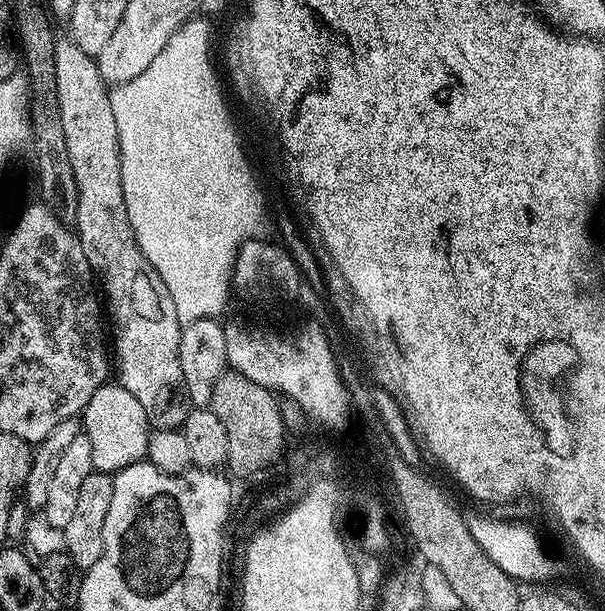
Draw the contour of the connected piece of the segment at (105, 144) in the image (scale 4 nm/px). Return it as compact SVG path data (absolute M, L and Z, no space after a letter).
M63 37L55 40L56 47L54 49L54 77L56 78L56 109L60 113L62 121L62 133L66 133L66 149L70 157L70 169L74 169L74 181L76 182L76 196L78 197L78 205L76 206L76 221L74 230L77 239L82 245L82 253L86 253L86 261L92 266L95 278L98 280L99 286L102 288L103 298L106 300L106 311L112 314L112 327L110 323L110 331L116 334L116 347L114 343L114 371L118 376L118 382L121 387L130 389L130 393L134 393L134 397L138 397L138 401L148 410L148 421L153 428L156 429L180 429L184 426L184 419L189 413L189 408L176 407L176 394L181 394L184 378L182 377L182 369L178 361L178 345L180 344L180 333L182 330L182 320L179 311L174 309L174 301L172 300L172 292L164 288L163 282L157 279L155 274L150 270L146 257L138 249L134 231L130 225L129 216L126 213L126 201L122 193L122 152L118 145L118 121L116 120L116 109L114 99L110 94L110 87L106 80L99 72L97 60L91 55L82 53L82 49L78 49L78 45L72 43L71 38Z

